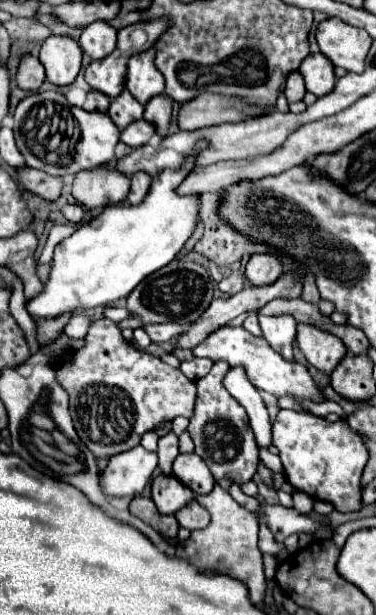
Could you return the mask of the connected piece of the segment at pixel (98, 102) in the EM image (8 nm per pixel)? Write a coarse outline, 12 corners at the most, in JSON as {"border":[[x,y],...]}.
{"border":[[90,91],[82,105],[86,111],[108,111],[110,97]]}

